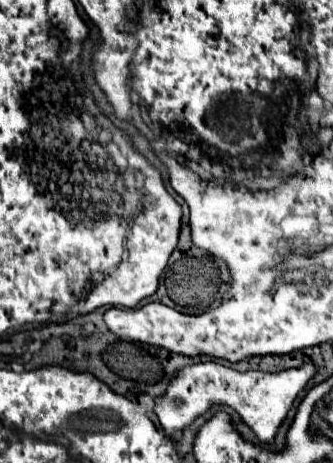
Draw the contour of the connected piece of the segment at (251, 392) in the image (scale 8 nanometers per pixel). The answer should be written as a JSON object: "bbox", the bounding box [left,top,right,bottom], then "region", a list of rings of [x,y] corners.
{"bbox":[155,363,315,443],"region":[[[197,363],[181,369],[177,377],[169,381],[167,393],[161,399],[155,399],[155,413],[165,433],[169,437],[175,437],[179,429],[193,423],[205,411],[221,409],[221,405],[227,405],[239,413],[243,423],[253,429],[259,441],[273,443],[273,437],[281,421],[285,419],[287,411],[291,409],[293,399],[313,375],[315,375],[313,363],[307,363],[301,369],[289,369],[281,373],[263,373],[263,371],[239,373],[221,363]]]}

